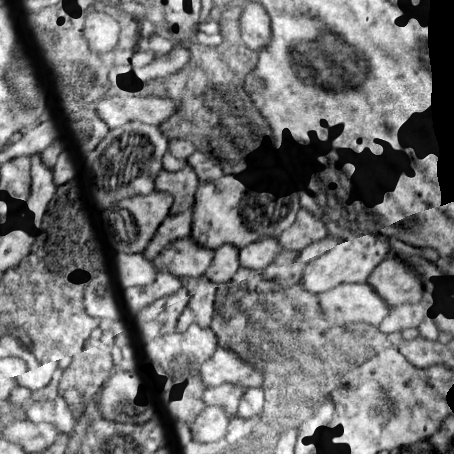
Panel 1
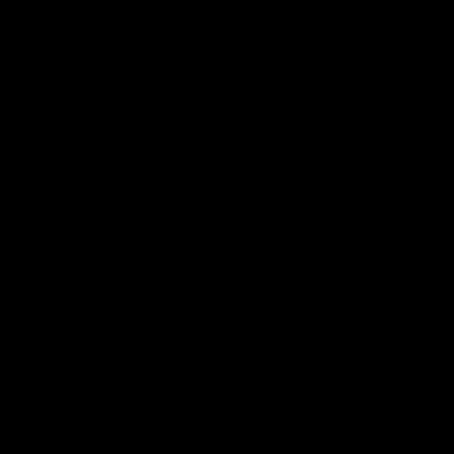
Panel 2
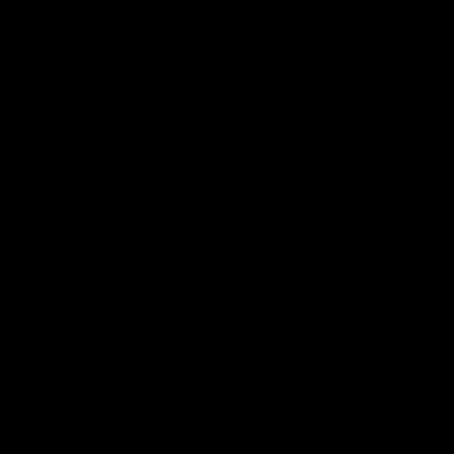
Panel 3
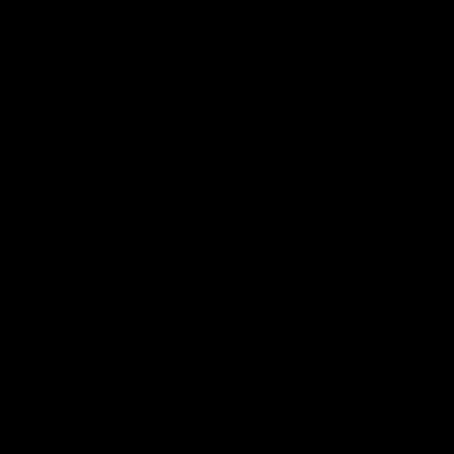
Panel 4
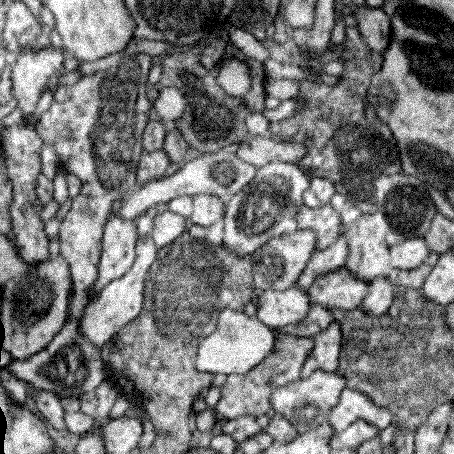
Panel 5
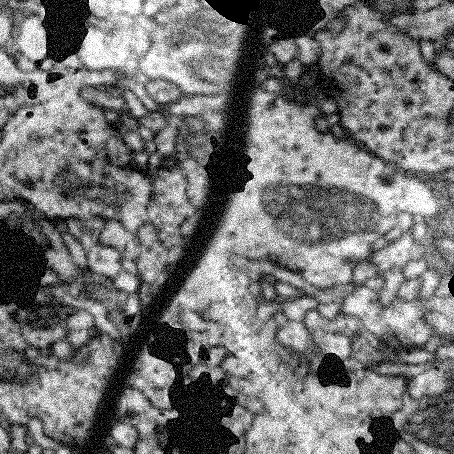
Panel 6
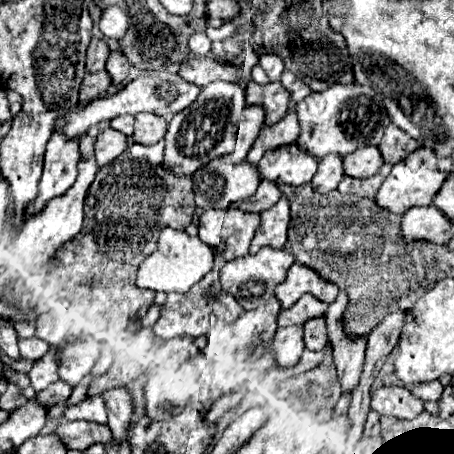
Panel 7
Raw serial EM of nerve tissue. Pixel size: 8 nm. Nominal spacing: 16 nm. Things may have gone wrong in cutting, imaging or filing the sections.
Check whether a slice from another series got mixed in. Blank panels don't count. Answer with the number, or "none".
6

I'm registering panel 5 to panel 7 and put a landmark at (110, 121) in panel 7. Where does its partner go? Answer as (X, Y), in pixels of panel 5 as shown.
(168, 203)

